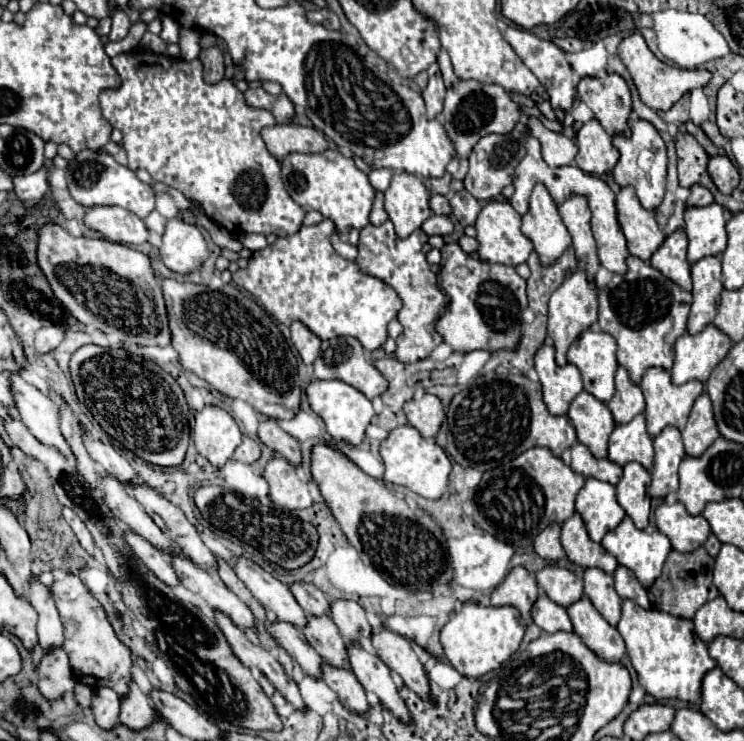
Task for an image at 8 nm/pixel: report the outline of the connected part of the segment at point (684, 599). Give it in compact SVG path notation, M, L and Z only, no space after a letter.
M698 547L696 551L690 551L690 553L678 553L672 549L666 559L666 565L662 569L662 575L648 589L652 607L672 613L676 617L692 619L698 607L702 607L706 601L710 601L718 595L718 591L712 583L712 567L714 567L714 557L710 557L704 547Z

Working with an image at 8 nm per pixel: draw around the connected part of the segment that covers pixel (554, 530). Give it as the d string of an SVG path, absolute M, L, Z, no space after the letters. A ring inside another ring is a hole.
M548 525L538 537L534 539L534 551L544 557L546 561L558 561L564 557L564 549L560 545L560 525Z

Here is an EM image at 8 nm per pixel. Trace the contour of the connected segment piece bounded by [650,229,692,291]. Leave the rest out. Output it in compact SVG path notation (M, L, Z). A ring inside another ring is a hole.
M676 229L670 233L658 251L650 257L650 265L662 271L668 279L678 283L682 289L692 291L692 277L690 277L690 263L686 259L688 237L684 229Z

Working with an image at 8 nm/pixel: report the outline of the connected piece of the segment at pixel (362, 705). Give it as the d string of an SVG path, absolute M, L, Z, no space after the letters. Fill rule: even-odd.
M322 663L322 681L332 687L338 695L338 699L348 705L354 707L358 713L364 713L370 709L368 701L366 701L366 693L362 689L362 685L358 683L358 679L354 677L352 671L348 669L334 669L334 665L330 663Z

